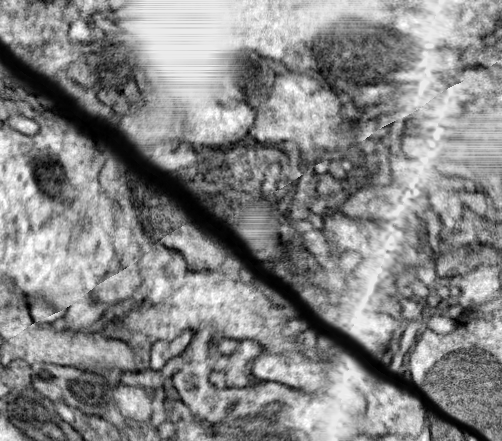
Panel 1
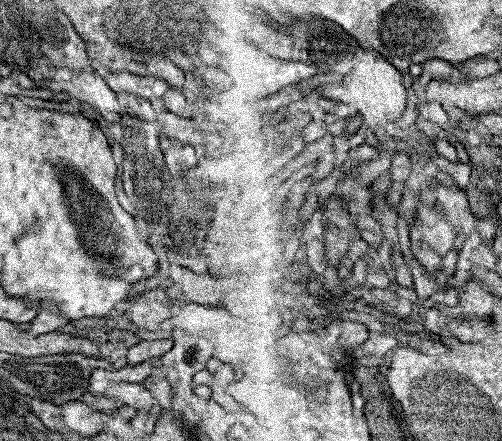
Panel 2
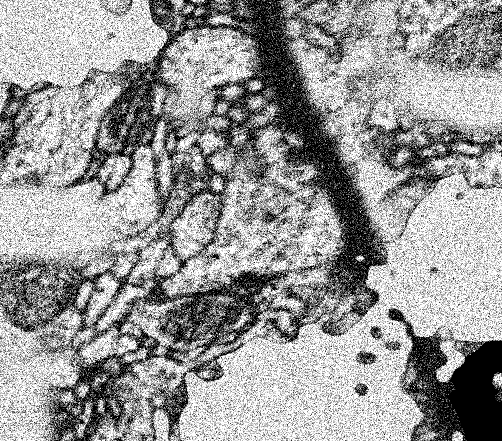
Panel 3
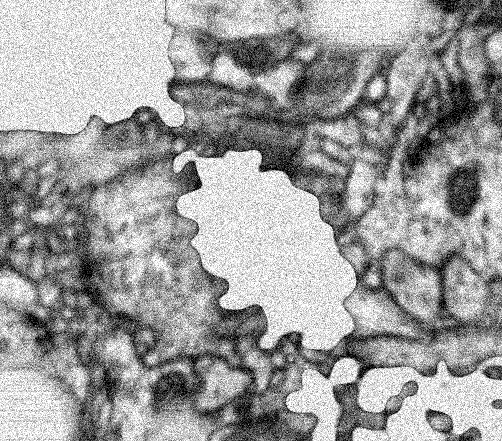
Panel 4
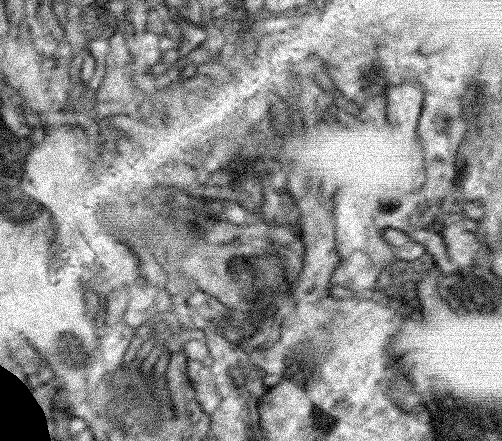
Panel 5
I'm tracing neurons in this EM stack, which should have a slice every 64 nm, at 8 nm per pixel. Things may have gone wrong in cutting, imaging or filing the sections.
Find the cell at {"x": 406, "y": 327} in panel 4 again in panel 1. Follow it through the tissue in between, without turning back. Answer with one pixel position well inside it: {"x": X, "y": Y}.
{"x": 241, "y": 310}

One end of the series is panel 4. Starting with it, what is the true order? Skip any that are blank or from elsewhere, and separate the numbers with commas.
4, 1, 5, 2, 3

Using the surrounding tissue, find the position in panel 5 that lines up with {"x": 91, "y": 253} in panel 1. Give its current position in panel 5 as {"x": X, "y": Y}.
{"x": 326, "y": 330}

